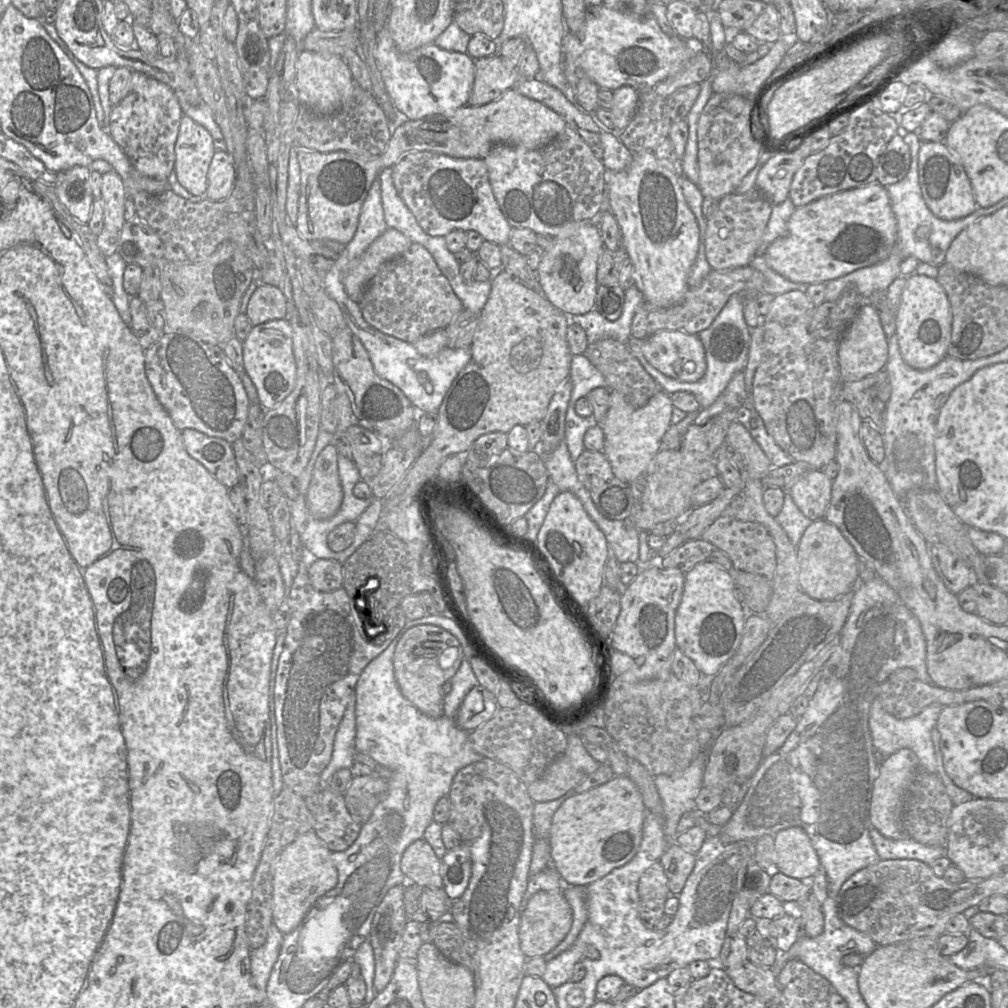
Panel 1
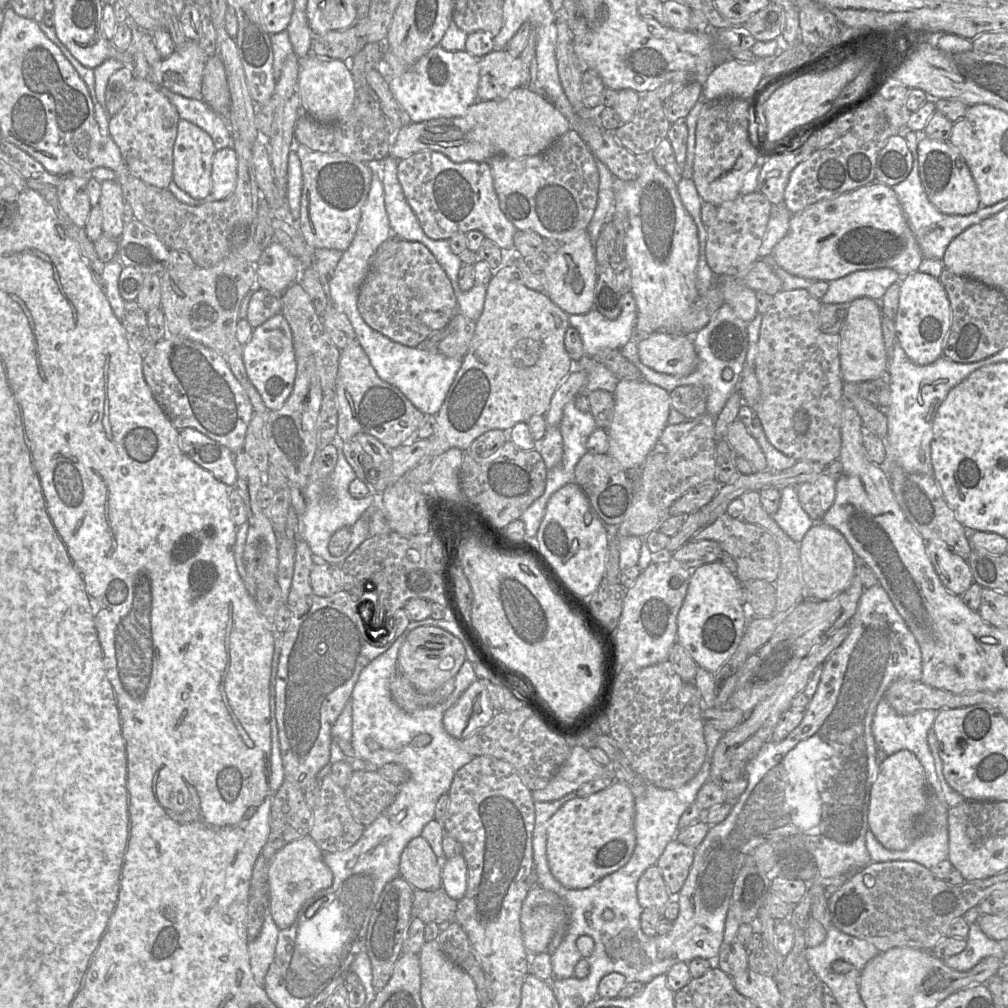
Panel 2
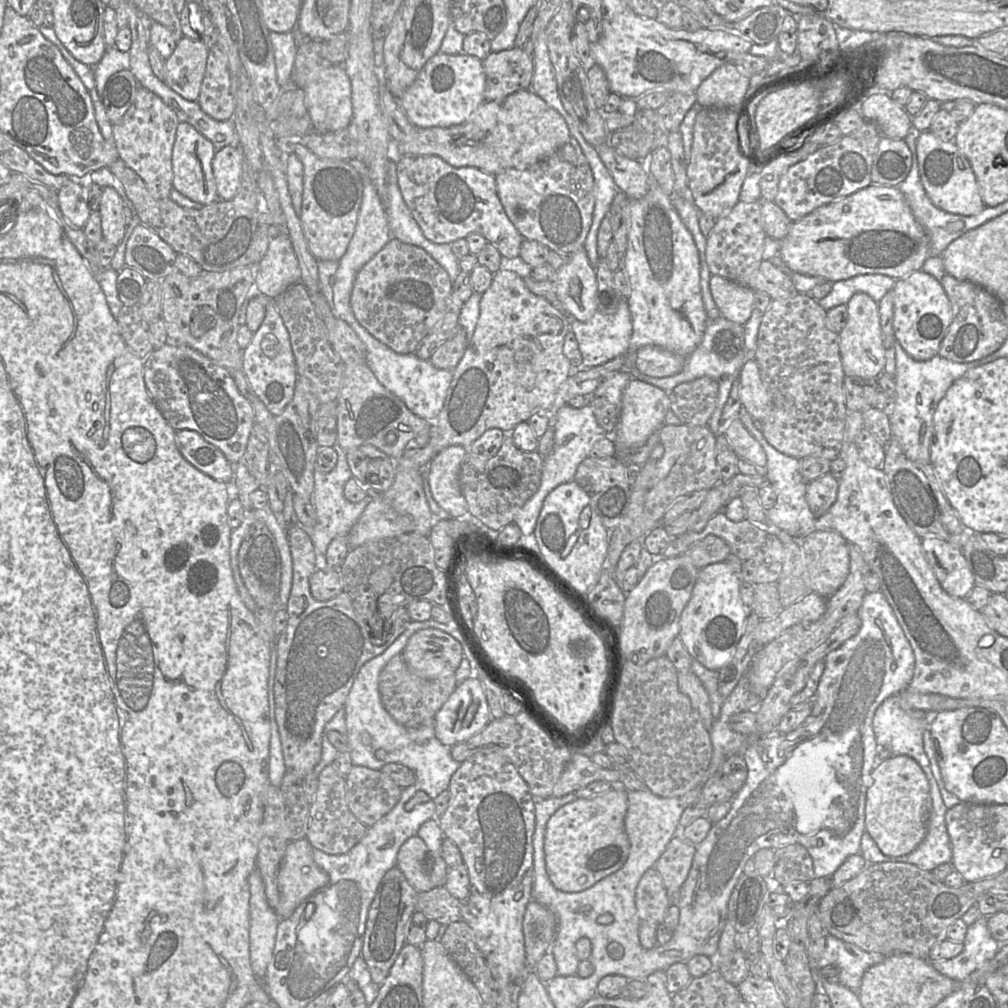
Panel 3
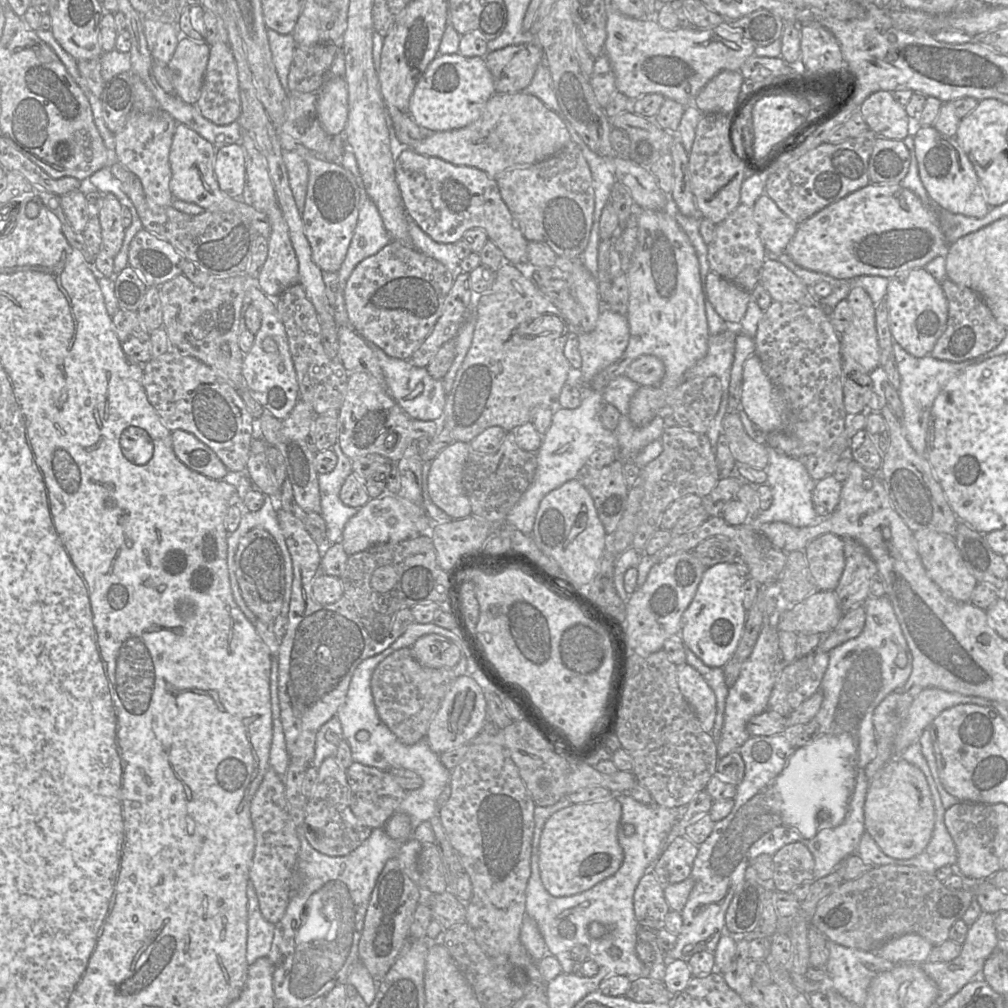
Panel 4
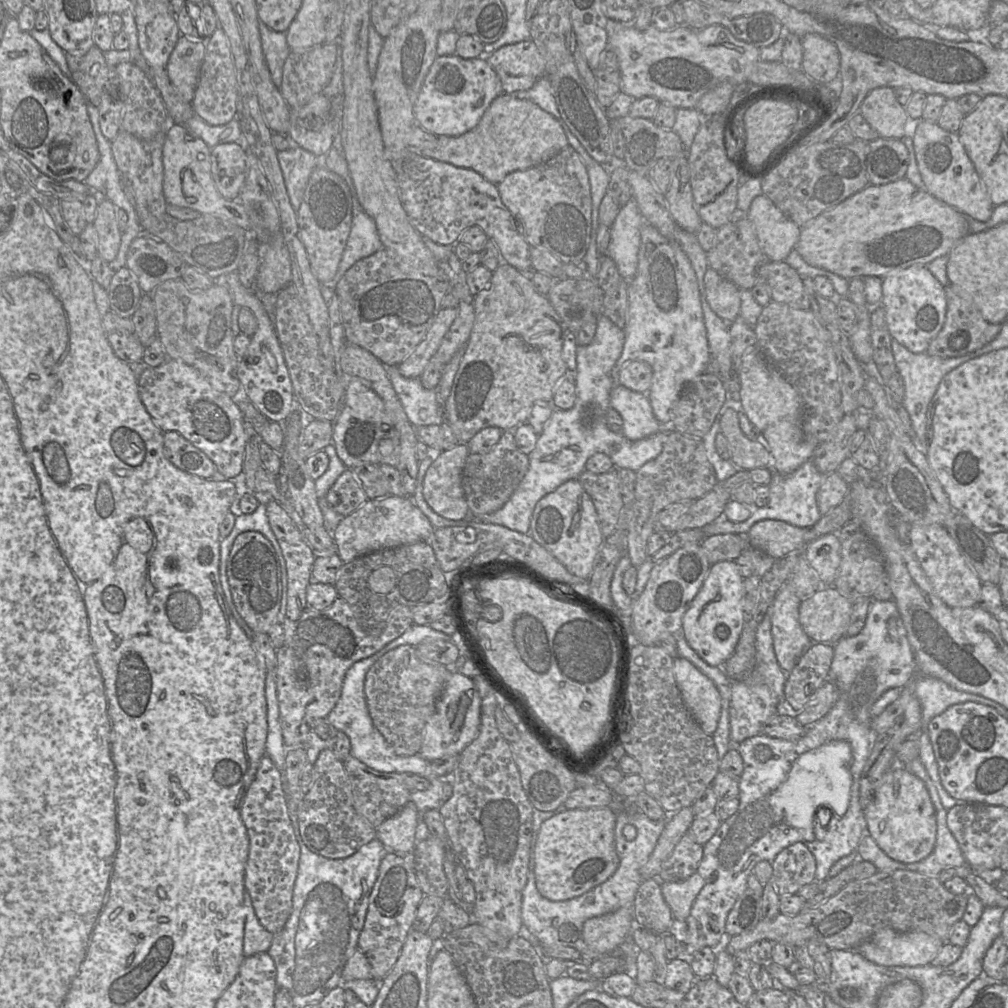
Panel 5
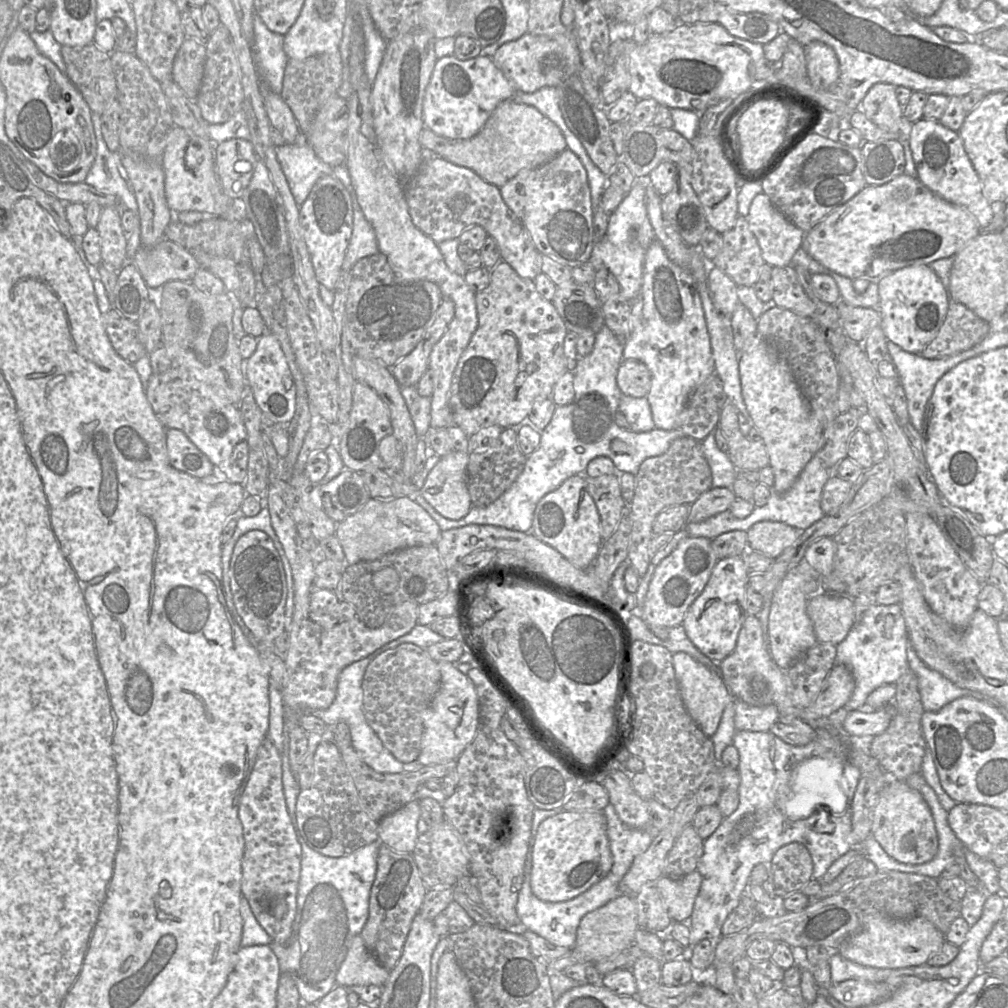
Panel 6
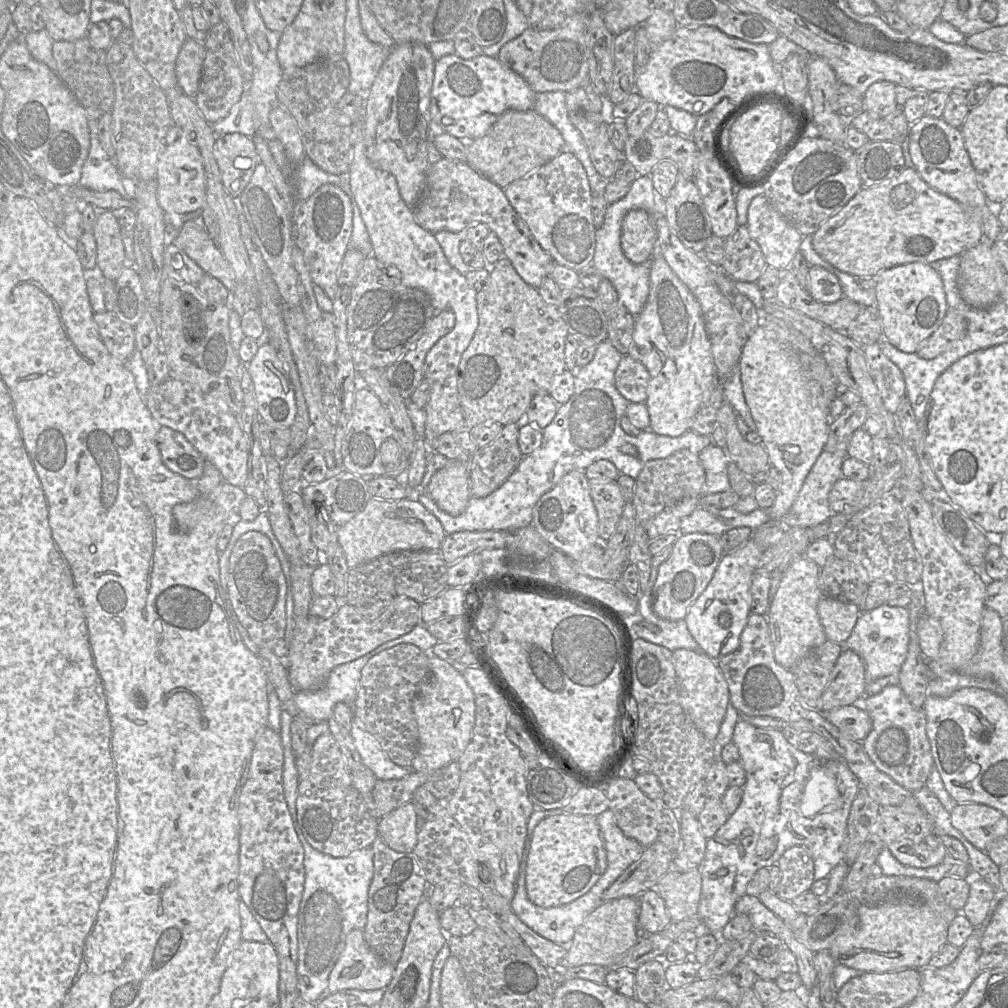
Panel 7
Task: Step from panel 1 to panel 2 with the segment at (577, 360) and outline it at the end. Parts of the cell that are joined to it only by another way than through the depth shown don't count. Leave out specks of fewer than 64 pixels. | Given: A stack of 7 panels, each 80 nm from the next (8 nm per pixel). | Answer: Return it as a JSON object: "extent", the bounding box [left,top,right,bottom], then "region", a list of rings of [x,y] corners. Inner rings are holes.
{"extent":[574,354,619,396],"region":[[[584,354],[574,366],[574,369],[583,370],[587,375],[587,381],[581,395],[588,396],[591,392],[599,389],[614,393],[619,380],[597,358]]]}

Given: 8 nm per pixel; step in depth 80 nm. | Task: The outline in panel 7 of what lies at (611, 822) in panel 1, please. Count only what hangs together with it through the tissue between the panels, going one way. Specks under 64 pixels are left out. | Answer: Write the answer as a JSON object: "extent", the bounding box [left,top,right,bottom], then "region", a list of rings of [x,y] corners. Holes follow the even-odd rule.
{"extent":[526,813,606,908],"region":[[[568,813],[547,816],[532,834],[526,862],[527,896],[532,903],[543,908],[568,904],[587,893],[606,867],[606,851],[596,816]]]}

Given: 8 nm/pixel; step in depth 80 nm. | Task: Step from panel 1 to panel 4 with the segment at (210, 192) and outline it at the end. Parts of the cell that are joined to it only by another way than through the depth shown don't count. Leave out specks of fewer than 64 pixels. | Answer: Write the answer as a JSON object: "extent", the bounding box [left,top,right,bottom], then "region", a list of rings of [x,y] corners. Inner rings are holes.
{"extent":[214,143,246,198],"region":[[[240,143],[216,150],[214,171],[220,190],[231,198],[242,198],[246,189],[245,155]]]}

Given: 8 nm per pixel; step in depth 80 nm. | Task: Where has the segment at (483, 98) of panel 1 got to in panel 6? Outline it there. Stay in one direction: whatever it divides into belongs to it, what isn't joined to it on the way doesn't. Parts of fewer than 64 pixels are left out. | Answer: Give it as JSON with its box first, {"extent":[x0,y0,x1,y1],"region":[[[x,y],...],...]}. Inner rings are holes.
{"extent":[492,31,582,93],"region":[[[571,31],[552,37],[527,32],[520,38],[504,43],[492,56],[515,90],[533,93],[545,86],[558,87],[582,67],[577,39]]]}

